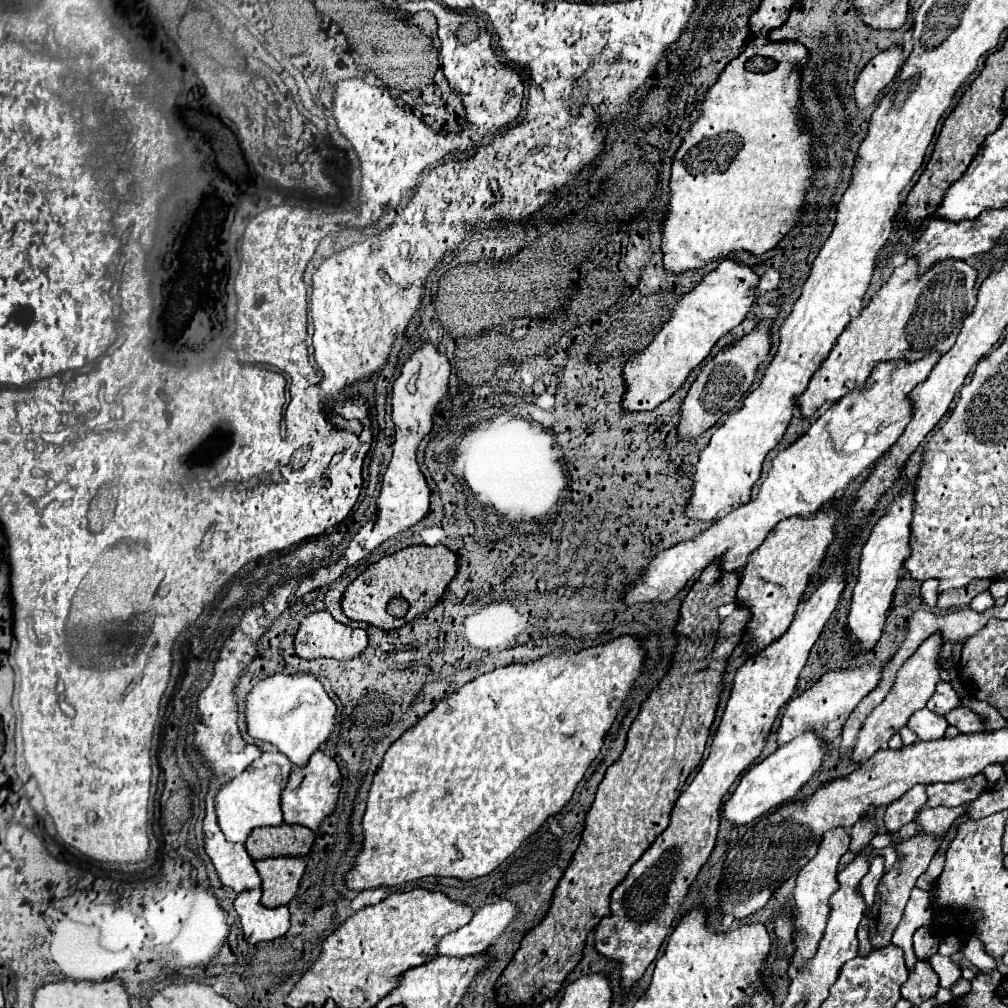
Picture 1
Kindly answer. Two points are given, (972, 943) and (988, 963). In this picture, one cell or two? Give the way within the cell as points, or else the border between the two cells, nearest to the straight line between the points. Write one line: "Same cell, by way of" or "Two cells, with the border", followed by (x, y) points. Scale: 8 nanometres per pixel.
Same cell, by way of (977, 955)

